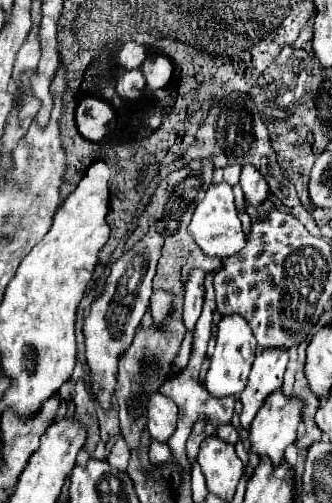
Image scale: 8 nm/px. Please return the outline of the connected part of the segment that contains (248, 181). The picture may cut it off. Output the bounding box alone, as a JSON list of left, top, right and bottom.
[241,167,271,205]

